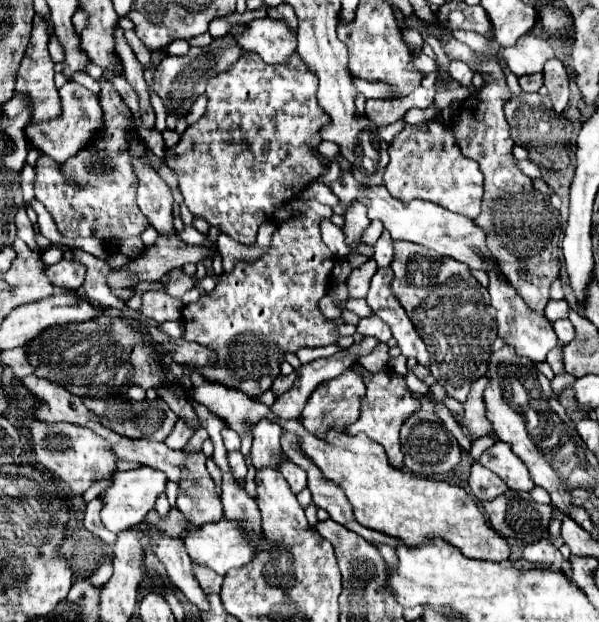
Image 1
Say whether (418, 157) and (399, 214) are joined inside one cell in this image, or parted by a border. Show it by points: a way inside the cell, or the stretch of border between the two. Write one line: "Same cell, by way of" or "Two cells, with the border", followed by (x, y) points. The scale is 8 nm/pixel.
Two cells, with the border (383, 186), (386, 186), (386, 189), (395, 200), (401, 201), (403, 204), (409, 204), (413, 200), (429, 201), (474, 220)

